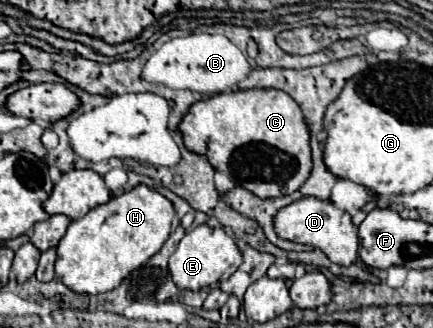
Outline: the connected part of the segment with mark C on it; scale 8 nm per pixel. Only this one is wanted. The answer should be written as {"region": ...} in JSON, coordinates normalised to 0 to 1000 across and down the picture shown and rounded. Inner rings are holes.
{"region":[[[554,274],[513,280],[439,323],[411,396],[425,445],[485,488],[499,524],[531,537],[564,567],[582,549],[633,555],[651,585],[684,585],[721,524],[716,409],[693,323],[647,274]]]}

